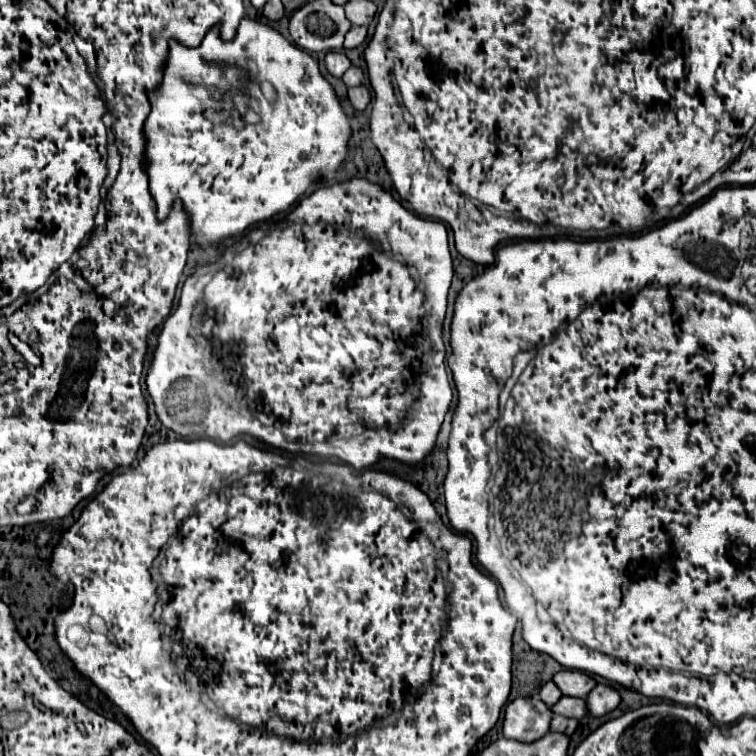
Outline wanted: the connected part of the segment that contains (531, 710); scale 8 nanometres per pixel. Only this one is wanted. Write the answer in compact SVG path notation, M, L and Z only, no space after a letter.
M515 698L505 708L503 734L511 740L531 742L549 732L553 712L539 698Z

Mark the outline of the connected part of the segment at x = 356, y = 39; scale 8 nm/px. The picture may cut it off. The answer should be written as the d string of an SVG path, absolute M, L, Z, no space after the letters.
M353 26L345 36L345 48L355 48L355 46L363 44L365 38L367 38L367 28L365 26Z

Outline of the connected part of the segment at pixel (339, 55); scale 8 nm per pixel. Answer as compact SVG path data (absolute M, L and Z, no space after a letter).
M331 50L331 52L327 52L327 56L325 56L325 64L327 64L327 70L329 70L333 76L341 78L341 76L345 74L345 70L351 66L351 60L349 60L343 52Z

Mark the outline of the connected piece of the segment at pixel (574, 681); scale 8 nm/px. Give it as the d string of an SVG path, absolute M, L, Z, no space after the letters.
M561 670L553 676L553 682L559 686L563 696L577 696L577 698L583 698L597 686L597 680L593 676L579 670Z

